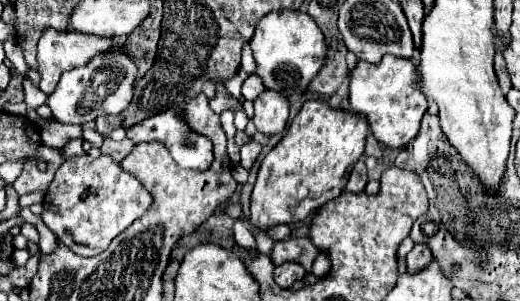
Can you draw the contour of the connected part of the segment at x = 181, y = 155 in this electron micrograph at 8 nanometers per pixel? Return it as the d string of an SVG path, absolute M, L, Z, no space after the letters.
M173 106L161 114L155 114L135 126L131 126L127 130L127 138L131 138L135 144L139 142L163 142L167 146L167 150L171 150L173 160L177 162L177 166L181 168L193 168L193 170L207 170L207 166L211 166L213 162L213 144L209 138L205 138L203 134L193 132L183 120L181 120L181 106Z

